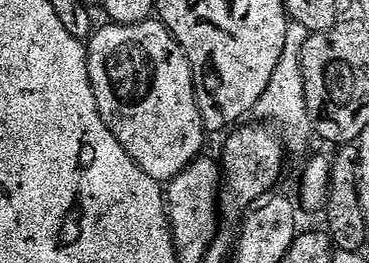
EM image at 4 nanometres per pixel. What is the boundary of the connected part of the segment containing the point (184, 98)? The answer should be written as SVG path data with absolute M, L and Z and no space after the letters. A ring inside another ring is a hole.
M160 21L105 26L106 27L100 28L99 31L97 28L97 30L91 34L88 40L88 50L86 52L86 64L90 70L90 84L94 90L96 105L100 109L100 117L104 121L104 125L106 125L110 132L116 137L116 141L130 154L132 161L134 161L144 173L148 173L148 177L152 177L160 184L165 184L167 181L176 178L189 163L193 163L195 159L199 158L199 156L203 154L202 146L206 143L206 131L202 128L202 115L198 112L198 103L194 97L195 68L192 66L186 52L183 51L180 44L177 43L174 36L171 35L169 29Z

